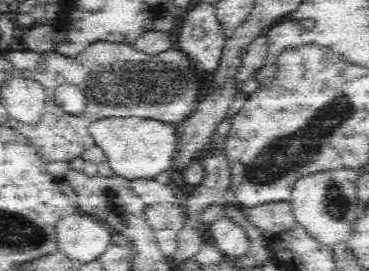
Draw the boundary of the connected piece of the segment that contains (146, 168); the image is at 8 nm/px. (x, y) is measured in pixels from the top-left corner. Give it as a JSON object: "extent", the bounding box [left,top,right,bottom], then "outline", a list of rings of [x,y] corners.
{"extent":[88,117,178,181],"outline":[[[110,117],[92,122],[88,132],[94,143],[105,154],[113,174],[129,181],[139,178],[154,179],[162,172],[170,172],[178,151],[177,126],[148,117]]]}

